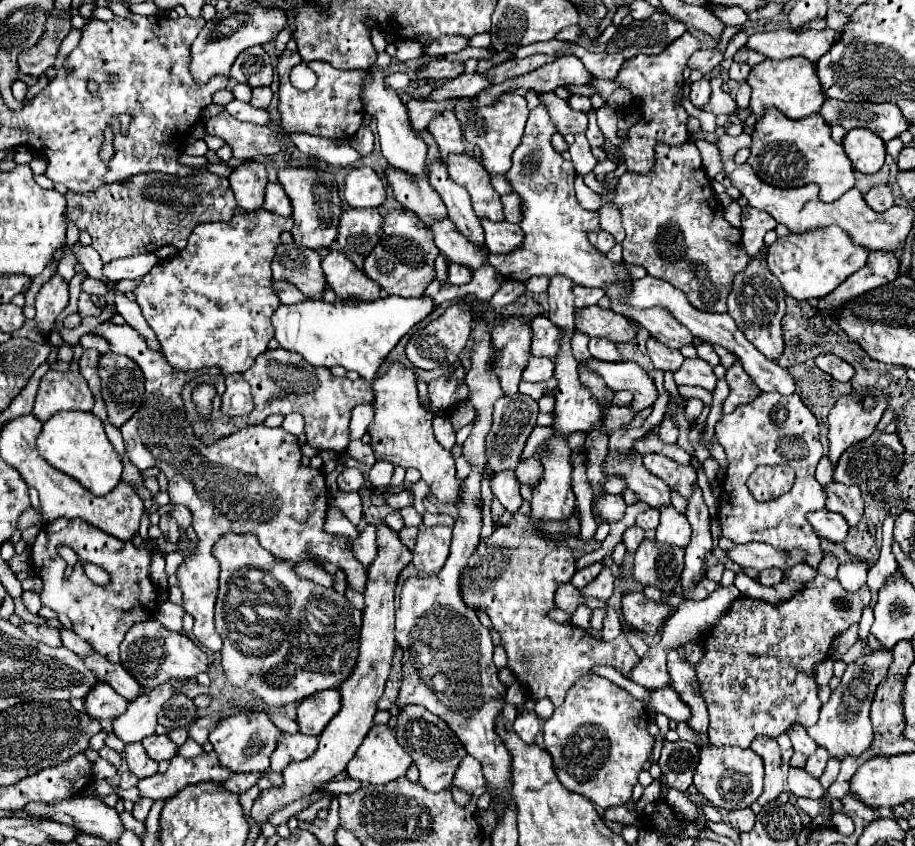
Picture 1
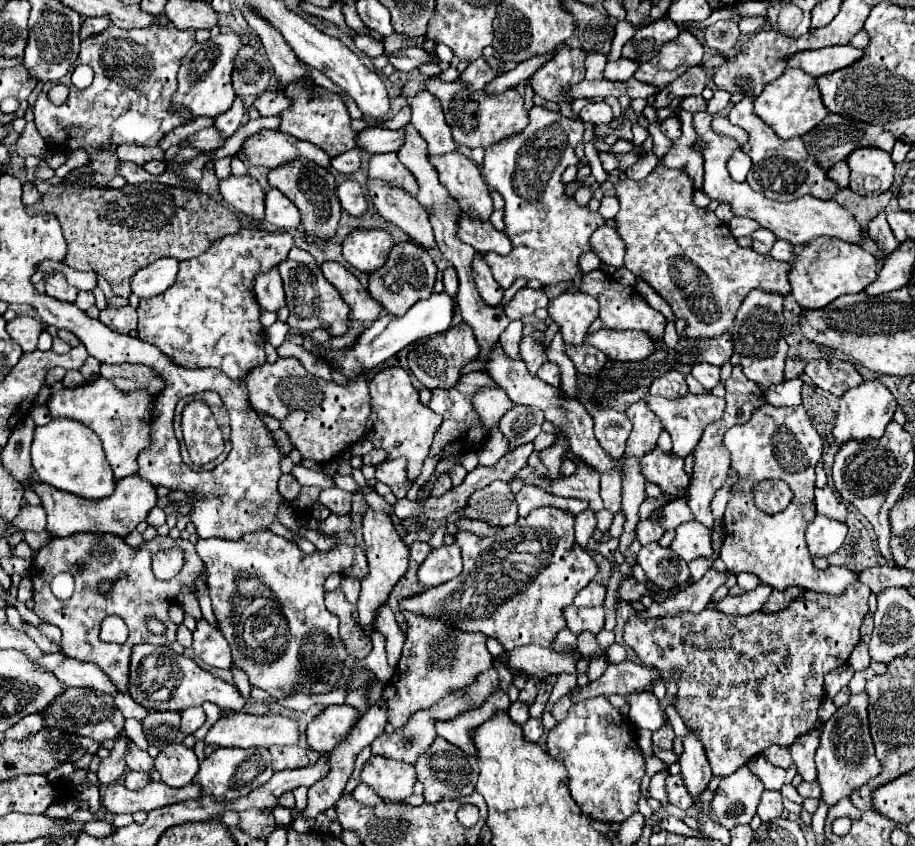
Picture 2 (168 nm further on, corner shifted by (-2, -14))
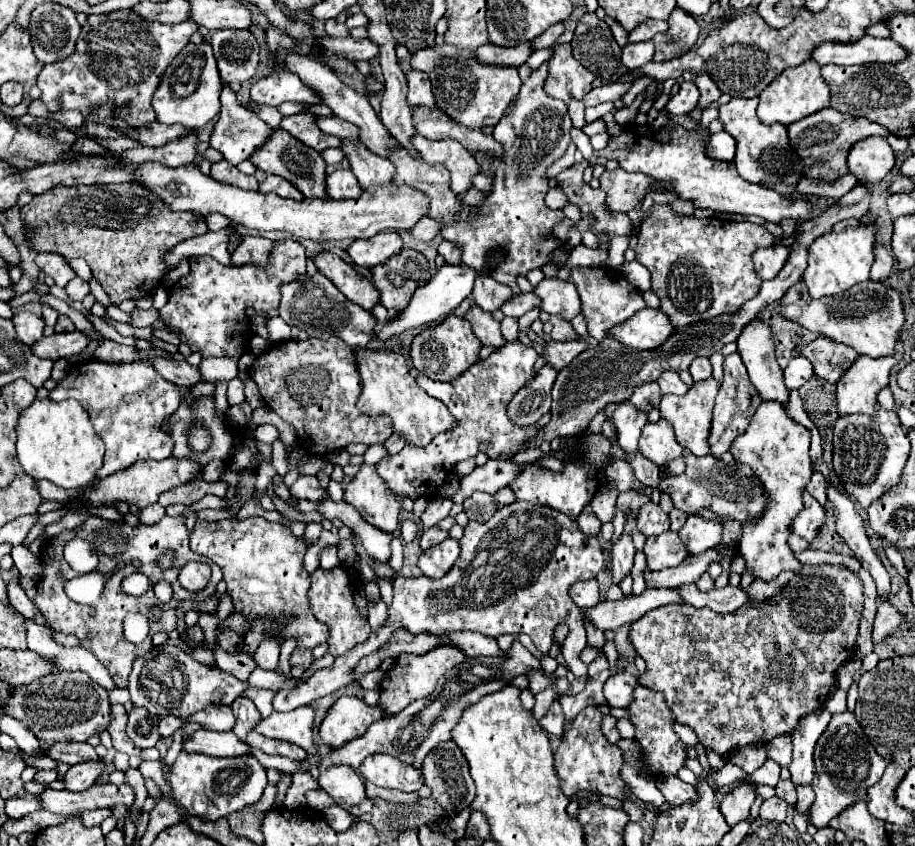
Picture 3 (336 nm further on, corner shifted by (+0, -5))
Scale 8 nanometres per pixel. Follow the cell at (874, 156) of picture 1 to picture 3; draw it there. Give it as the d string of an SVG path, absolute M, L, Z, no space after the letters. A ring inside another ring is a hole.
M870 136L856 142L856 146L852 146L848 154L848 172L854 174L860 184L882 182L892 168L894 150L886 142L886 138L880 136Z

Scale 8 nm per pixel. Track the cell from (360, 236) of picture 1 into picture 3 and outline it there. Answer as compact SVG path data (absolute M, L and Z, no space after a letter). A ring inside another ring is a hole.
M382 230L372 238L354 240L348 246L348 254L354 260L354 264L364 268L374 268L376 264L386 262L392 254L398 254L400 250L402 250L402 240L394 230Z

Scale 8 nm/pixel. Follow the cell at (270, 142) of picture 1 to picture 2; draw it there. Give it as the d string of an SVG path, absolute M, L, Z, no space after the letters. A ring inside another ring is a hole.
M206 127L206 129L202 129L202 131L198 131L198 133L190 135L190 137L186 137L180 143L180 147L184 147L186 141L188 141L188 145L192 145L198 151L214 151L214 149L218 149L218 147L224 145L224 135L218 129L214 129L214 127Z

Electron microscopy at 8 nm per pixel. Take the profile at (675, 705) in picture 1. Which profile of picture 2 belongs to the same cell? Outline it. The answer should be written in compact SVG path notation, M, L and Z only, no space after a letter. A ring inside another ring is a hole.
M648 689L642 693L636 693L636 695L628 695L626 703L630 705L630 715L628 715L630 721L640 729L656 731L666 721L664 713L660 711L658 699Z

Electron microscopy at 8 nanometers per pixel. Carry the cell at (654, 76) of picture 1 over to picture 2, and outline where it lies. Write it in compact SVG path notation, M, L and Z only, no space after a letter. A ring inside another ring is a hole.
M686 29L680 31L678 39L664 43L654 57L654 61L646 61L636 71L636 79L644 83L652 83L656 87L666 87L680 75L684 75L690 67L702 61L704 47L702 43Z

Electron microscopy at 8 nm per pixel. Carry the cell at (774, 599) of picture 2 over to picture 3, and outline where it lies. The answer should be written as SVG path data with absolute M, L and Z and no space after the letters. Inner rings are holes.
M784 572L780 574L780 578L772 580L772 582L764 582L764 580L754 580L748 588L748 594L750 594L750 600L754 602L768 602L772 596L776 596L786 584L788 580L792 578L790 572Z

